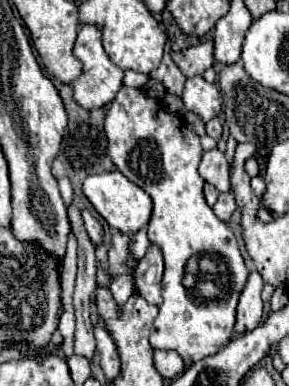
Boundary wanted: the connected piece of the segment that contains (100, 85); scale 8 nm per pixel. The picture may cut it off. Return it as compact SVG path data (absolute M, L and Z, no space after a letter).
M82 25L80 31L78 31L78 39L76 39L76 45L74 45L74 55L82 61L84 69L82 69L82 75L72 83L72 91L74 91L74 101L86 109L86 111L92 111L92 109L100 109L108 103L114 101L116 93L120 91L122 87L122 69L118 65L114 65L104 47L102 47L102 39L100 39L100 29L94 27L94 25Z

